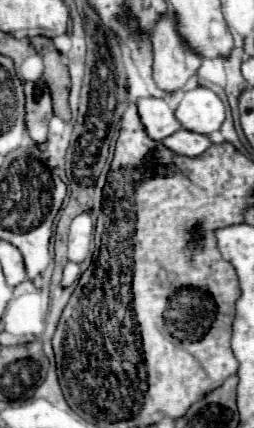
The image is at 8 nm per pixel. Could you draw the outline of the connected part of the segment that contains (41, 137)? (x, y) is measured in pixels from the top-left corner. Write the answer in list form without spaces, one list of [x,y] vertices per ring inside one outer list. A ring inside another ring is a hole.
[[[24,82],[26,94],[26,130],[34,144],[46,142],[48,120],[52,118],[52,98],[48,86],[40,82]]]

